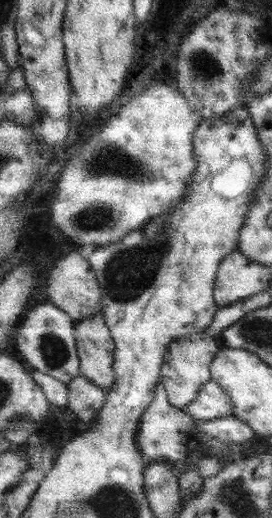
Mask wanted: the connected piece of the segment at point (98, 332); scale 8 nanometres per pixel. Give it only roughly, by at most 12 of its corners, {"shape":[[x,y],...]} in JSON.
{"shape":[[104,314],[74,324],[79,374],[114,384],[114,340]]}

